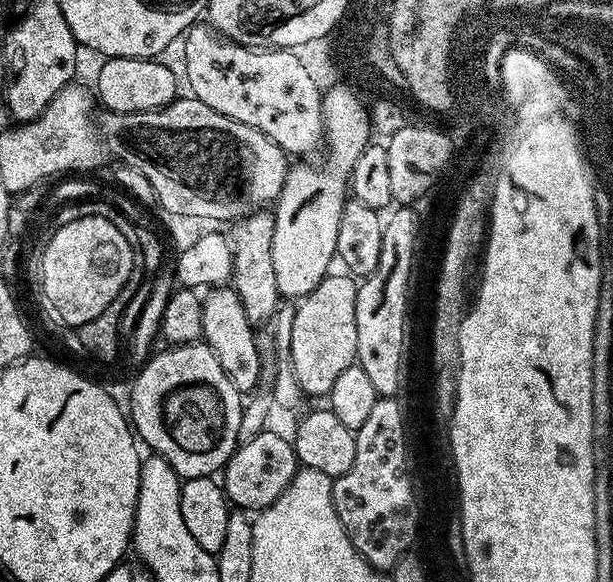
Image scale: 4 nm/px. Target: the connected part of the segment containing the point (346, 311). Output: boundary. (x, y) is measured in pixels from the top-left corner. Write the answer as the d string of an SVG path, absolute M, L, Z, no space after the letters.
M331 272L308 296L297 302L292 328L292 367L299 387L306 395L311 393L314 397L325 398L332 383L336 383L336 375L356 361L356 295L359 282L353 276L342 273Z

